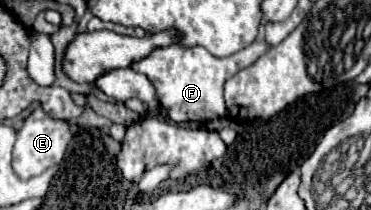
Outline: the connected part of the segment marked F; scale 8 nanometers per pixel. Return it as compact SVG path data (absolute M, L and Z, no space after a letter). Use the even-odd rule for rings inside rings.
M255 41L249 47L229 55L229 57L215 57L205 47L185 49L181 45L167 45L153 49L147 57L133 61L131 67L137 73L143 73L155 87L155 97L165 109L167 117L177 123L183 121L211 121L217 117L225 117L225 101L223 101L223 83L235 75L239 69L249 67L257 57L261 57L269 47L265 41Z

